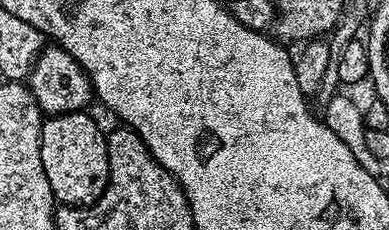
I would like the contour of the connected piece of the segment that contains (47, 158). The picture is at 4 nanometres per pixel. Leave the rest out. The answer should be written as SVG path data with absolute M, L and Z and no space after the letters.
M88 112L54 113L46 116L41 123L41 158L43 171L47 171L47 183L51 183L54 198L65 207L94 205L109 186L109 160L107 159L106 134L101 133L97 121L88 117Z

